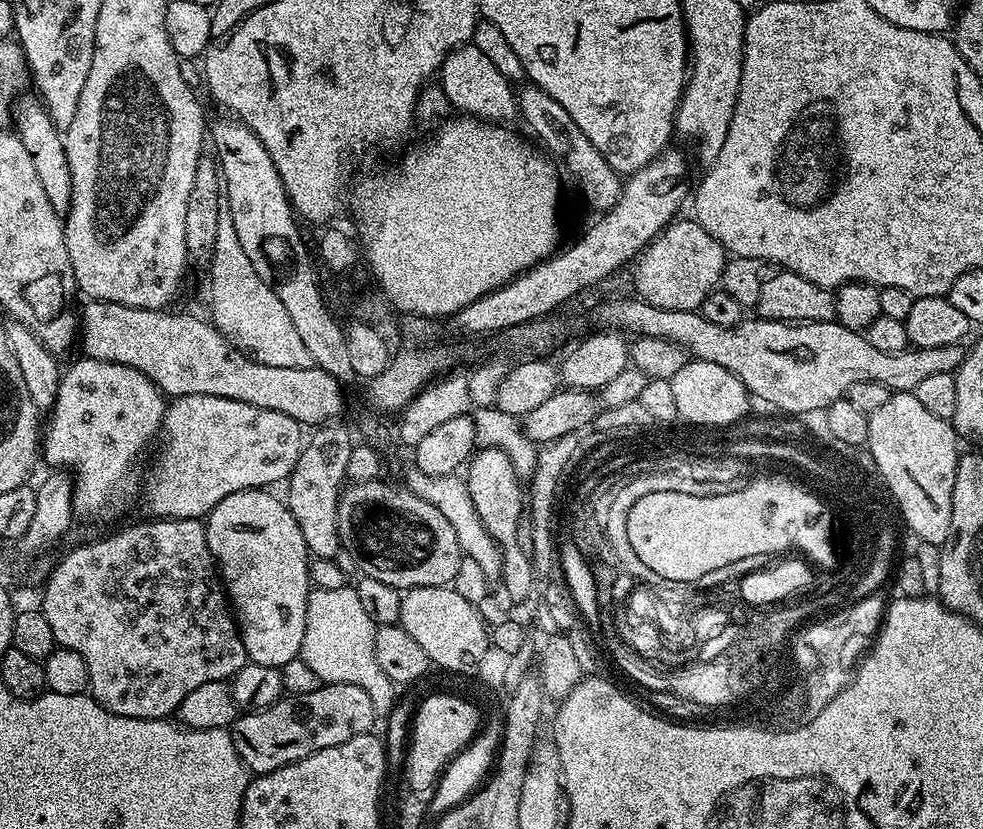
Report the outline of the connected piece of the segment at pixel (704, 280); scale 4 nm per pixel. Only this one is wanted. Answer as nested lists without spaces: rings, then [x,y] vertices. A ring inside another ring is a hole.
[[[692,218],[677,219],[639,253],[634,264],[635,295],[650,306],[658,306],[662,310],[695,312],[700,303],[721,283],[725,263],[724,248],[704,227]]]

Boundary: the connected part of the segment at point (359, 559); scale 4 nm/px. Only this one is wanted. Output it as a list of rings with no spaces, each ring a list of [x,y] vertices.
[[[377,478],[361,484],[349,483],[340,493],[338,502],[338,534],[345,553],[352,555],[352,560],[361,569],[363,575],[378,578],[386,586],[401,590],[421,588],[422,586],[451,585],[458,573],[462,557],[459,538],[445,515],[430,502],[423,501],[408,487],[399,484],[387,484],[384,478]]]

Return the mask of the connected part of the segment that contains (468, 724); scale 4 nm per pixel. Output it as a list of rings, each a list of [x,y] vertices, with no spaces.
[[[428,696],[416,712],[416,721],[410,724],[413,740],[406,748],[408,758],[408,788],[411,791],[431,793],[441,773],[455,756],[463,751],[482,728],[482,715],[468,700],[460,696]]]

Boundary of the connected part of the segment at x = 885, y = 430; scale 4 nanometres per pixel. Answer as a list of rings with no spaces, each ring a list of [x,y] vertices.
[[[892,392],[888,401],[868,417],[866,451],[917,541],[943,546],[953,533],[952,495],[956,464],[961,457],[956,443],[956,429],[951,423],[929,414],[910,392]]]

